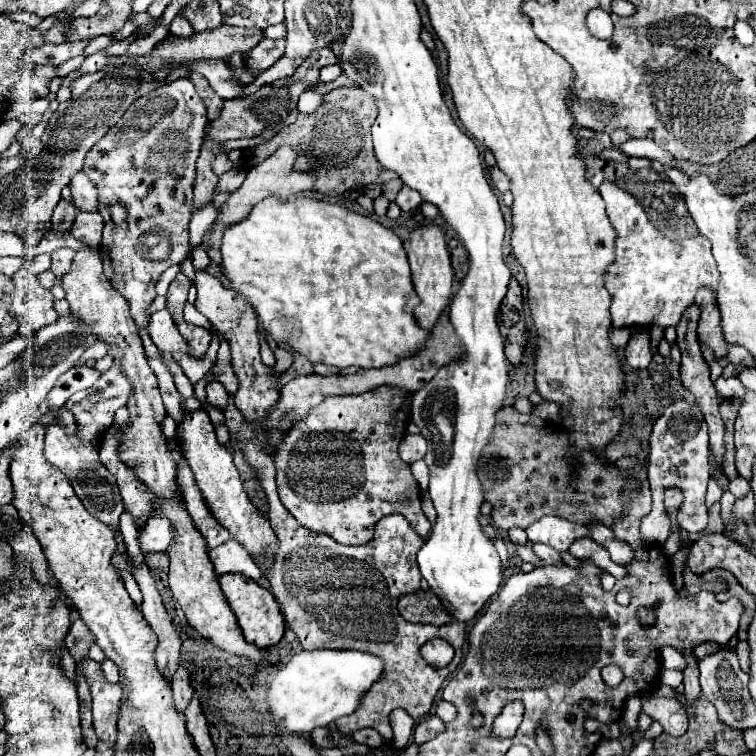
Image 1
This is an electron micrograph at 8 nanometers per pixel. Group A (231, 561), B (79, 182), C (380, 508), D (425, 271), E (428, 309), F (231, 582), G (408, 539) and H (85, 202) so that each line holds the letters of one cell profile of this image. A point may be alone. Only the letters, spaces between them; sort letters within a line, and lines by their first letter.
A
B H
C
D E
F
G

